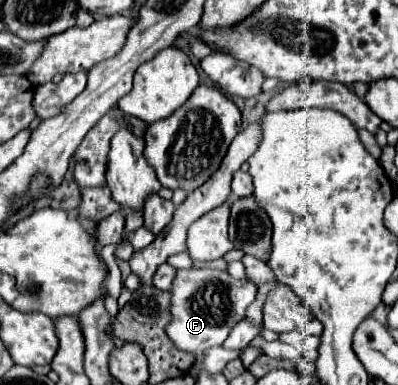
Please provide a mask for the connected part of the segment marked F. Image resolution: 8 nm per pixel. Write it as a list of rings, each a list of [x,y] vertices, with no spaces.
[[[191,268],[177,270],[177,280],[173,282],[173,320],[167,326],[169,338],[177,348],[193,352],[197,362],[205,348],[223,344],[227,332],[243,318],[247,306],[257,296],[257,286],[249,280],[235,280],[229,272],[211,270],[211,268]]]

